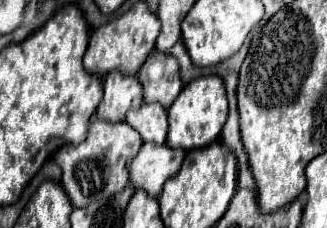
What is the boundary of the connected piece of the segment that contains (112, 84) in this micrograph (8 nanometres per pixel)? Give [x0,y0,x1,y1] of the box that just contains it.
[97,71,143,121]

